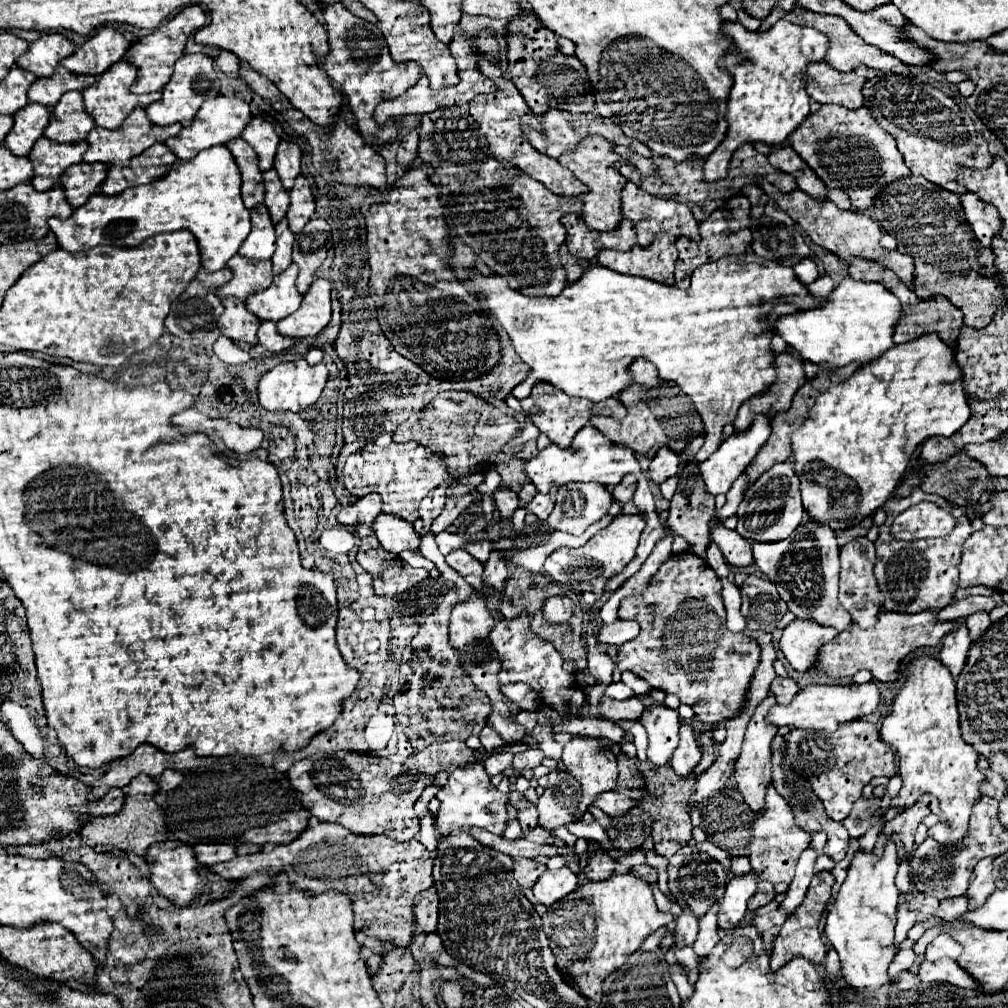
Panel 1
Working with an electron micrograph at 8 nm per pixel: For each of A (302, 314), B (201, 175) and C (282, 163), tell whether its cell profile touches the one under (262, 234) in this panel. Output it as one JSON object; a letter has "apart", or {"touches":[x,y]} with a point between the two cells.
{"A":"apart","B":{"touches":[249,231]},"C":"apart"}

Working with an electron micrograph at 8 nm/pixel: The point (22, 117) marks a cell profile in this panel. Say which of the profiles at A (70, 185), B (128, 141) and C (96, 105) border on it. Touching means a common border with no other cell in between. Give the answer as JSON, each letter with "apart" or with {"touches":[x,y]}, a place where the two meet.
{"A":"apart","B":"apart","C":"apart"}

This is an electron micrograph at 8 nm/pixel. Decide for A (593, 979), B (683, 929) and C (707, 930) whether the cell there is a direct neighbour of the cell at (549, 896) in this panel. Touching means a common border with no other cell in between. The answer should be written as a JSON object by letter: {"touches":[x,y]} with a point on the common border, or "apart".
{"A":{"touches":[565,895]},"B":"apart","C":"apart"}

